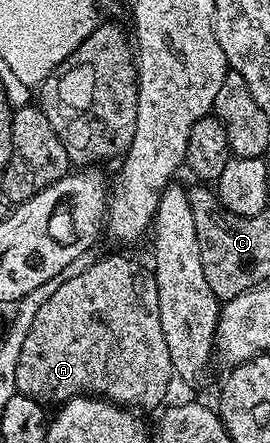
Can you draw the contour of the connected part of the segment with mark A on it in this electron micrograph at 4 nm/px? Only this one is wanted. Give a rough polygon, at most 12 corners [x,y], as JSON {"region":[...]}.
{"region":[[81,268],[37,312],[18,392],[151,409],[173,370],[152,270]]}

